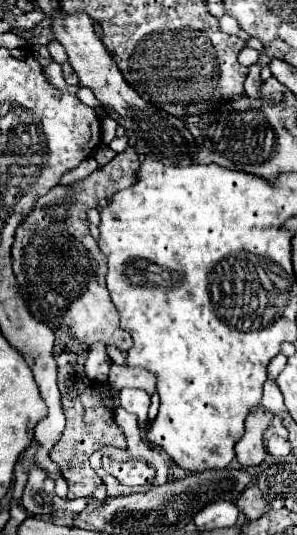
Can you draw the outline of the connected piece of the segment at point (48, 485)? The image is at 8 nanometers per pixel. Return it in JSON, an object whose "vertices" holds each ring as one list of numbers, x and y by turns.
{"vertices":[[31,442,29,448,19,456,19,464,27,468,27,484,25,484,25,492,23,492,23,508,31,514,31,516,39,516,39,514,53,514,55,510,63,510,74,514,80,513,87,505,84,497,75,498,73,500,59,498,55,494,55,480,51,480,47,476,47,472,43,468,37,466,35,462,35,454,39,450,39,442]]}

